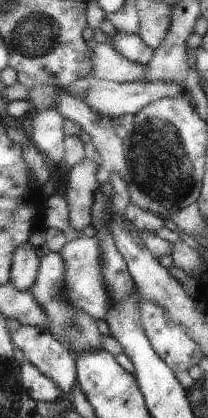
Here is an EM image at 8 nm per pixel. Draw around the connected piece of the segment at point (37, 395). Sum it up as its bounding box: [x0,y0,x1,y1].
[20,362,60,402]

